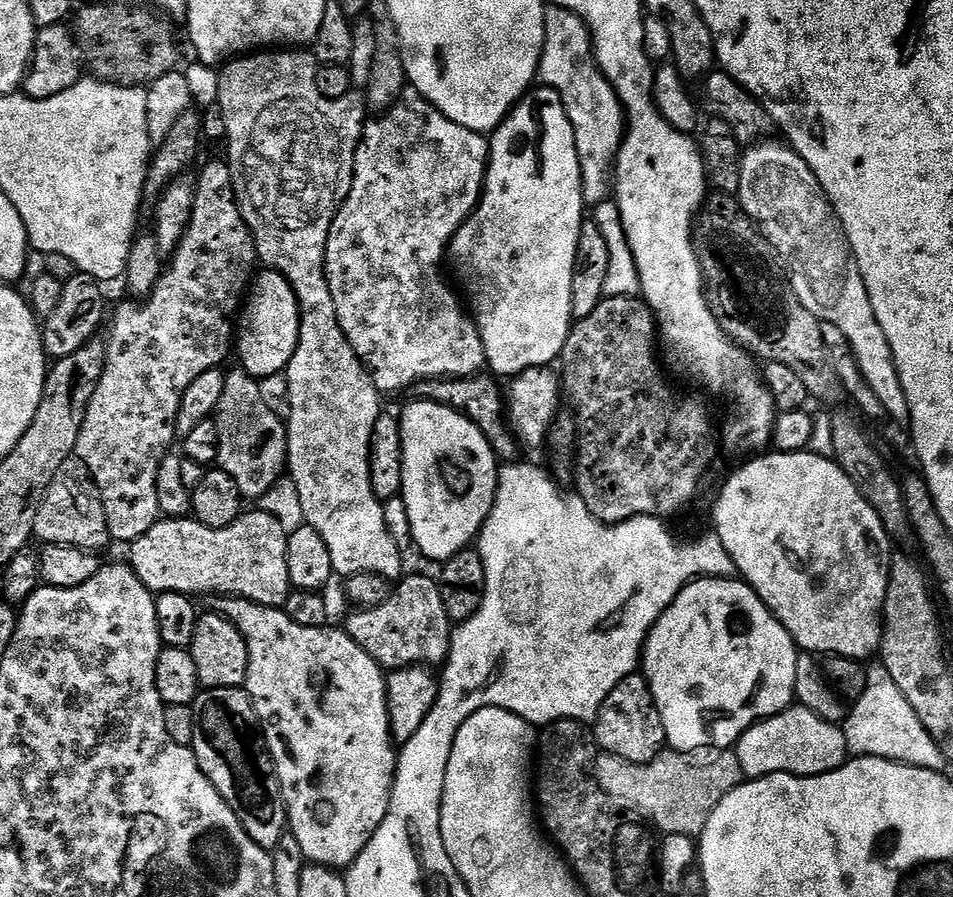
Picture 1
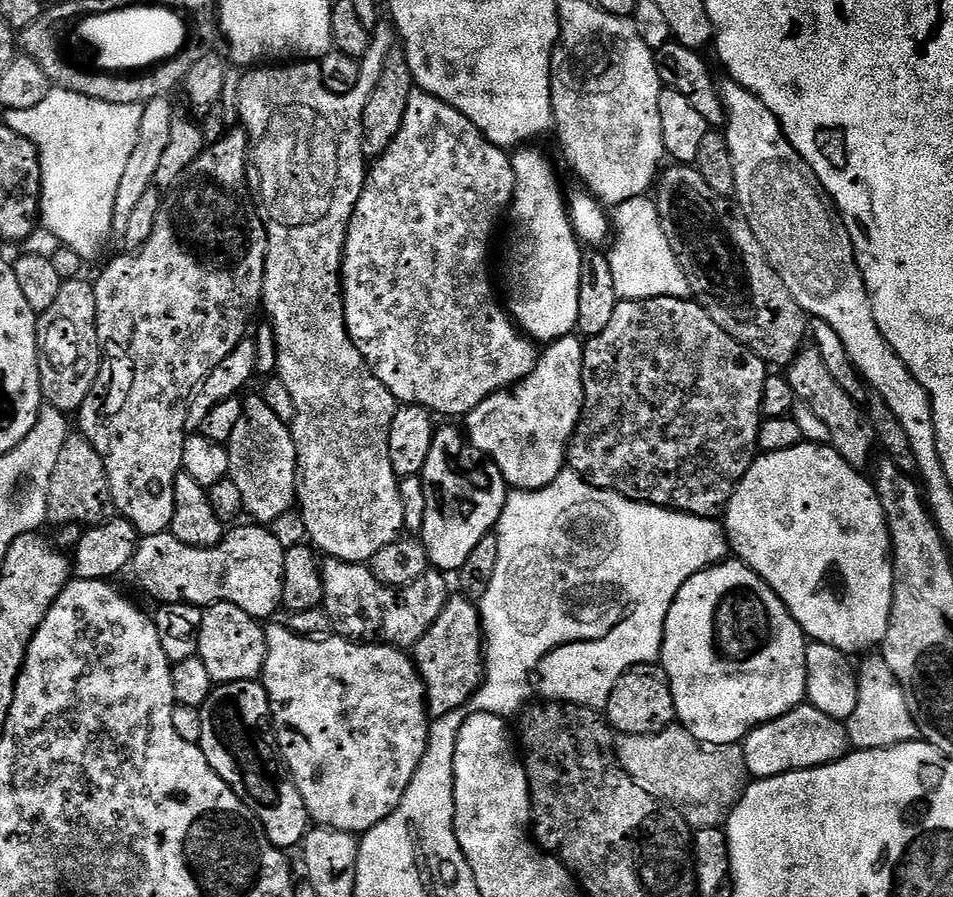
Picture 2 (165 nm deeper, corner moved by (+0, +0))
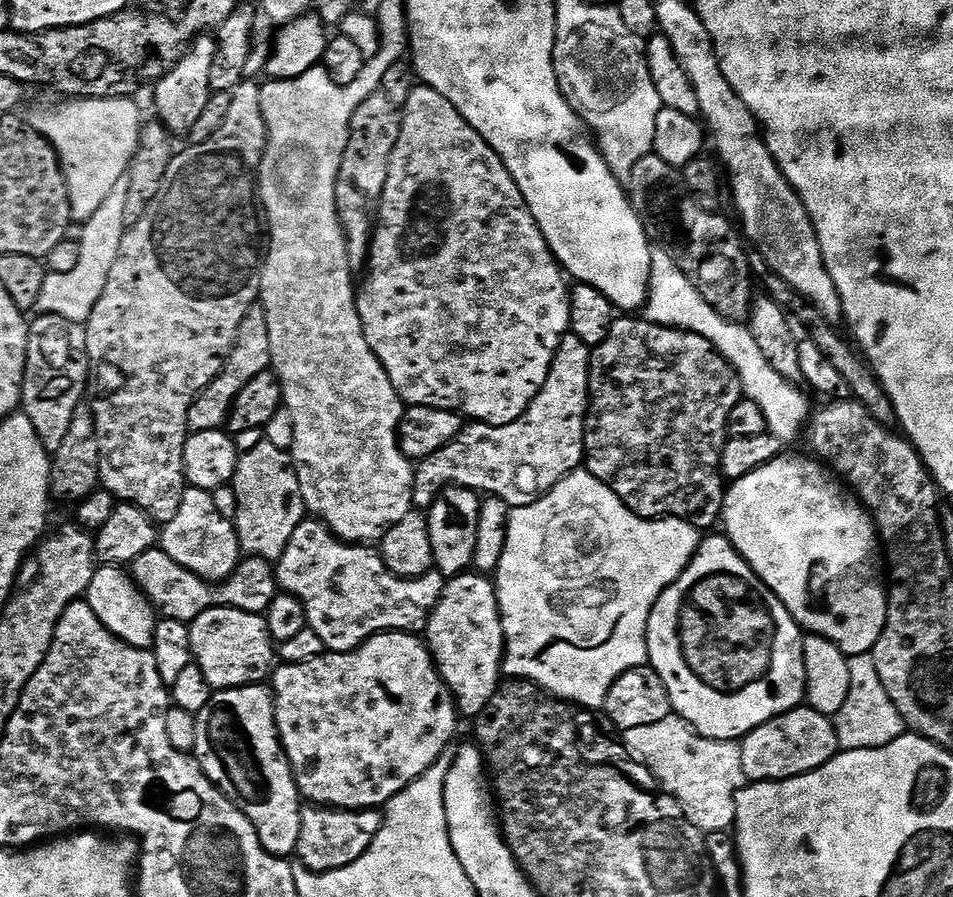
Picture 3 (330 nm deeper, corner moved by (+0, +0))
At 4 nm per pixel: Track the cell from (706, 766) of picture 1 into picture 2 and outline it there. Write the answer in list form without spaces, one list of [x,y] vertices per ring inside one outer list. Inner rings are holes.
[[[682,726],[653,736],[618,735],[620,756],[628,771],[649,792],[664,796],[682,814],[689,828],[718,828],[727,821],[750,783],[744,750],[740,744],[704,744]]]

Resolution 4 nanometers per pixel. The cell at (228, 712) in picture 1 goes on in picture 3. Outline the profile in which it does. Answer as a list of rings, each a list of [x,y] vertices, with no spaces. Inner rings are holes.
[[[251,684],[245,688],[226,688],[213,691],[210,702],[202,711],[195,713],[198,726],[198,742],[194,759],[206,778],[219,792],[231,800],[254,826],[264,849],[271,856],[288,858],[298,846],[298,834],[302,830],[302,797],[292,777],[288,755],[280,744],[276,729],[276,706],[271,687],[264,684]]]

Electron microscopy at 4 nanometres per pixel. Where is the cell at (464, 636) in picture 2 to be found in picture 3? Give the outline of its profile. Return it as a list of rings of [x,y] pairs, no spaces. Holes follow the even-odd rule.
[[[475,570],[451,577],[432,612],[426,643],[440,677],[450,690],[457,713],[461,717],[480,716],[501,686],[504,667],[504,619],[500,616],[495,583]]]

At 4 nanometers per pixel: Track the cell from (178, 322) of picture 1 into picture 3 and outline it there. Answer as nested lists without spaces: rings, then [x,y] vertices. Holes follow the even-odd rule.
[[[245,78],[231,91],[230,111],[226,113],[226,122],[222,122],[222,130],[201,144],[188,146],[185,152],[177,151],[173,155],[170,166],[166,170],[166,178],[162,178],[162,190],[154,194],[154,202],[146,206],[146,214],[138,218],[124,233],[122,247],[118,249],[118,259],[114,261],[114,270],[110,270],[110,279],[106,281],[106,290],[102,290],[102,298],[98,298],[98,306],[90,314],[86,322],[86,346],[88,347],[87,363],[96,367],[96,376],[90,380],[90,407],[94,426],[98,434],[98,450],[100,451],[100,483],[103,491],[115,496],[122,504],[138,506],[157,525],[163,526],[178,514],[178,506],[182,506],[182,494],[186,487],[184,479],[184,447],[190,435],[188,415],[194,399],[194,390],[210,386],[214,378],[222,370],[225,358],[234,346],[234,338],[238,334],[238,326],[242,326],[242,318],[251,308],[257,307],[260,299],[260,270],[262,267],[262,212],[258,207],[258,184],[254,177],[260,171],[260,163],[266,150],[268,131],[262,118],[262,94],[260,84]]]

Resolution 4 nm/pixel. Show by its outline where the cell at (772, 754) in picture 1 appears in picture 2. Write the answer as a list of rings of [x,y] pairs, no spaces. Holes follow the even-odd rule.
[[[807,702],[770,722],[760,724],[744,737],[742,747],[749,777],[761,780],[787,772],[821,768],[841,760],[850,751],[847,727]]]

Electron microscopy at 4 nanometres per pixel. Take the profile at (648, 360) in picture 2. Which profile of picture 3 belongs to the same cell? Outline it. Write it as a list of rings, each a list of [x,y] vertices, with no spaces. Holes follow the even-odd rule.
[[[632,314],[621,315],[612,324],[610,334],[606,334],[606,342],[592,348],[590,358],[590,378],[588,379],[588,416],[584,420],[584,464],[586,471],[594,474],[635,516],[643,520],[689,520],[694,527],[707,530],[721,523],[724,515],[724,494],[726,481],[720,471],[720,459],[724,453],[724,444],[730,439],[728,422],[731,411],[744,396],[744,388],[740,384],[738,374],[730,366],[730,362],[702,334],[687,332],[681,328],[667,328],[661,324],[652,324],[649,320],[637,318]]]

